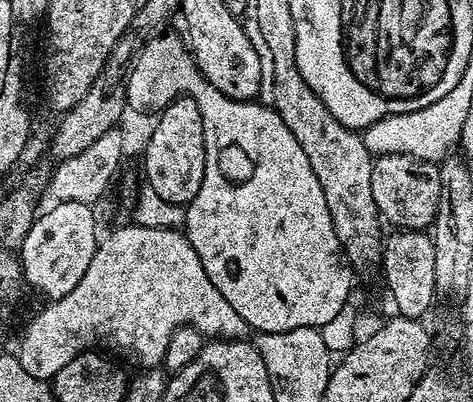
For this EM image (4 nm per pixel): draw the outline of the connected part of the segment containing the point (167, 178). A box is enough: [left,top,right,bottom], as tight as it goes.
[143,95,207,207]

